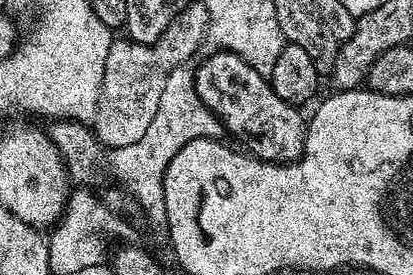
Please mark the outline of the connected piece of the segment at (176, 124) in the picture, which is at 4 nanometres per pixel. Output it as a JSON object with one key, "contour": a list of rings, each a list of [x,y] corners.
{"contour":[[[188,65],[177,66],[167,76],[167,84],[163,84],[163,96],[159,96],[159,108],[155,112],[155,120],[151,120],[151,128],[143,132],[135,144],[127,144],[123,148],[112,148],[108,151],[109,166],[118,178],[120,185],[131,195],[132,201],[138,202],[145,209],[145,214],[158,224],[165,221],[165,197],[163,196],[163,180],[167,172],[167,164],[191,140],[200,138],[220,139],[223,134],[221,119],[203,104],[197,95],[195,74]]]}

